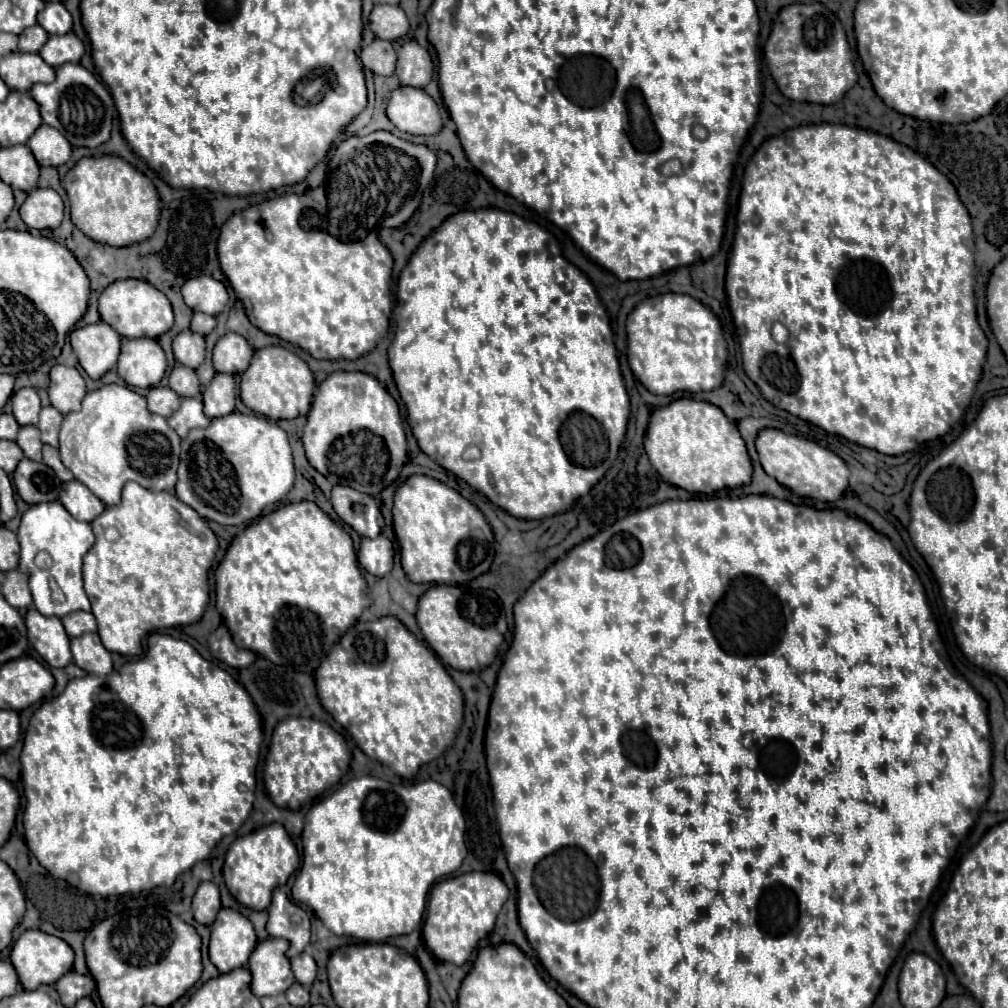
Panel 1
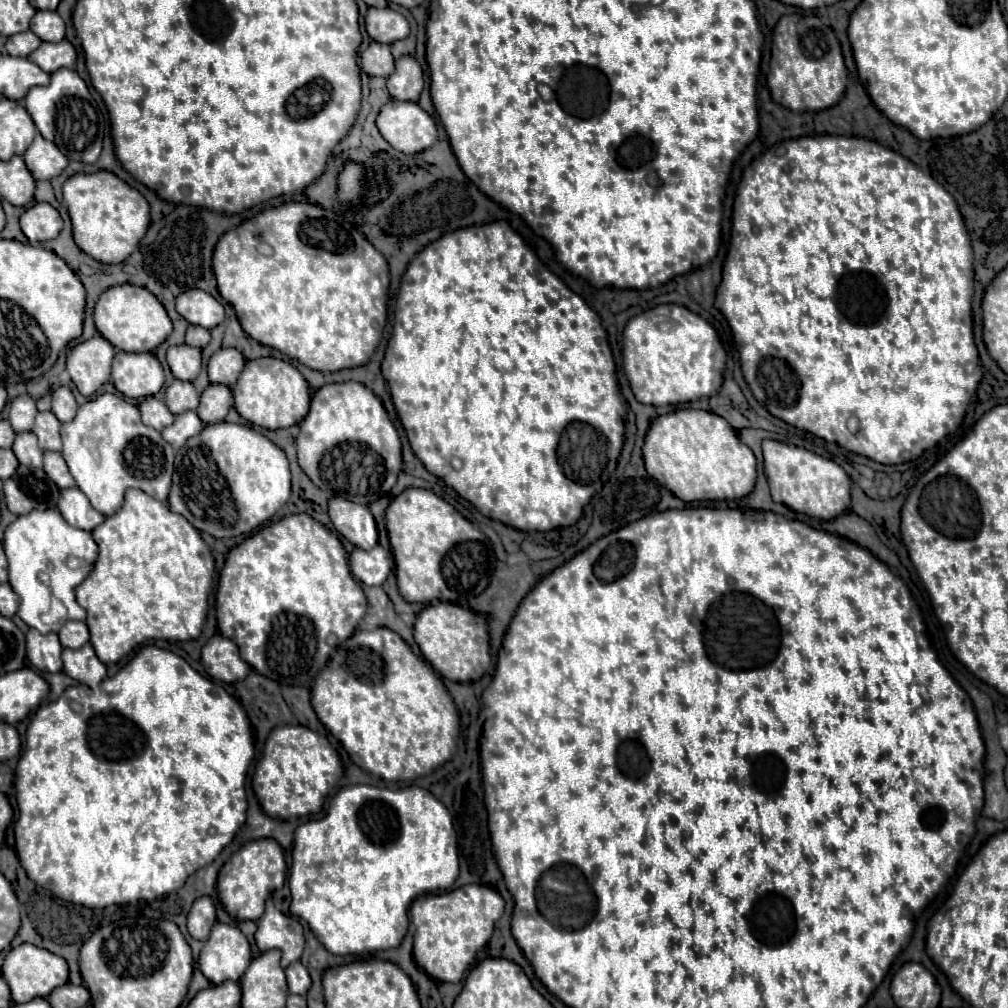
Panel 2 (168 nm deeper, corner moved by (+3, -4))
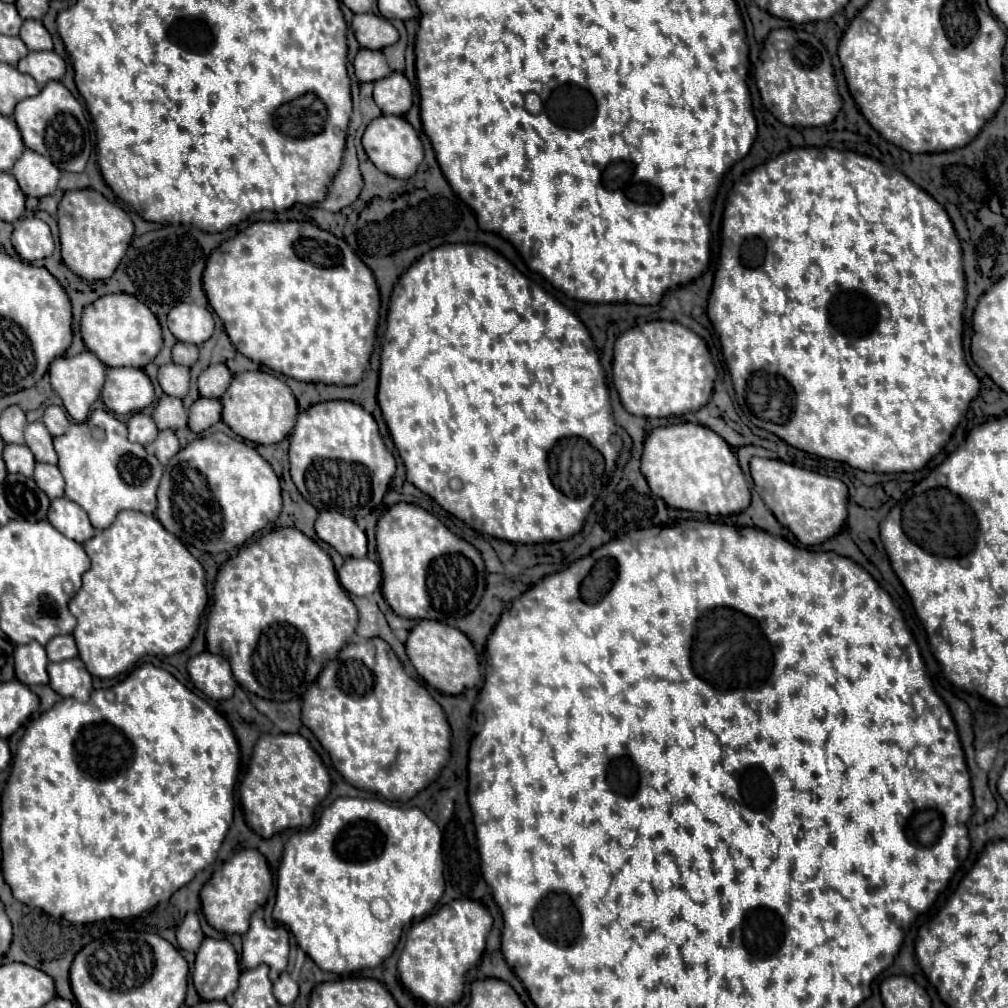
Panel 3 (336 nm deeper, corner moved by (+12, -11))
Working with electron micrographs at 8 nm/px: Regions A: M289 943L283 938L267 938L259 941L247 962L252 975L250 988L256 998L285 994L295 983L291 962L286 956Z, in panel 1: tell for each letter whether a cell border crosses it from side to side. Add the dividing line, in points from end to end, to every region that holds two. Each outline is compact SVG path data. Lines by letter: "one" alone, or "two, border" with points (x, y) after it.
A: one

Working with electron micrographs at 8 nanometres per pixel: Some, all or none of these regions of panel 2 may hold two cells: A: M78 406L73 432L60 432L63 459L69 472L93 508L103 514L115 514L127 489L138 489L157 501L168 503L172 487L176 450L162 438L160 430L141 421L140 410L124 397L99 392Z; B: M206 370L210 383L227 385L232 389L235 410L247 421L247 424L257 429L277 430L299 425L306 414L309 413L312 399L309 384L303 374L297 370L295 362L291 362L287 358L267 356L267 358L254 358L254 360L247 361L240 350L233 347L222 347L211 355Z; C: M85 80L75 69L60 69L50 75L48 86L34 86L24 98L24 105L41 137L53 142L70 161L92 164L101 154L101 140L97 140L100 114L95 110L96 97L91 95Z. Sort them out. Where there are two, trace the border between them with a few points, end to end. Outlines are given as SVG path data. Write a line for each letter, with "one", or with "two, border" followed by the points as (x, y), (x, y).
A: one
B: two, border (248, 361), (240, 371), (239, 377), (232, 389)
C: one

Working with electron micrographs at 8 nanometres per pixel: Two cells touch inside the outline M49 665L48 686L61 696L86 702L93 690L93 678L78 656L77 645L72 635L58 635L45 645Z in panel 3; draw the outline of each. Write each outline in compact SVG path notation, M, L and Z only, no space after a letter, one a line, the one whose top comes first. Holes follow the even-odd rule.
M58 635L45 645L49 662L60 662L78 656L77 645L72 635Z
M79 656L65 661L49 662L47 673L47 685L61 698L72 697L82 702L90 698L93 678Z

